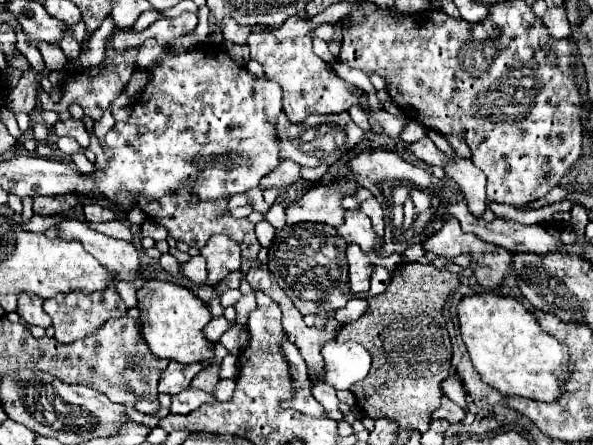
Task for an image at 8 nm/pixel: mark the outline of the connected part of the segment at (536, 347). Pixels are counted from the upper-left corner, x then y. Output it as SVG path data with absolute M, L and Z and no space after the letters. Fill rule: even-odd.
M491 291L463 297L457 305L461 339L481 379L503 395L555 401L567 377L567 345L545 333L535 317L515 299Z

